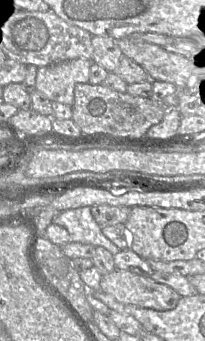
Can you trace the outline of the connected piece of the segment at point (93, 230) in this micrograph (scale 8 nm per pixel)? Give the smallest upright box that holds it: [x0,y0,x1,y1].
[53,206,120,255]

